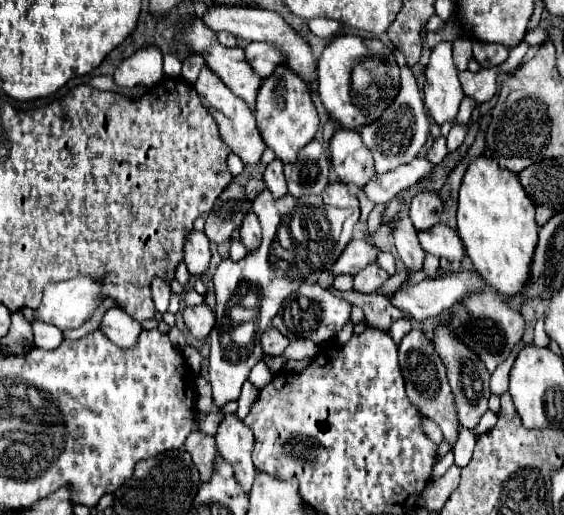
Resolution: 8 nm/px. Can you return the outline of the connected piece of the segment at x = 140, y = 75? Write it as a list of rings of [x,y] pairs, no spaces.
[[[147,47],[147,49],[139,49],[135,55],[131,55],[129,59],[125,59],[113,73],[113,79],[123,85],[123,87],[135,87],[137,83],[145,83],[149,87],[157,85],[163,79],[163,55],[157,47]]]

